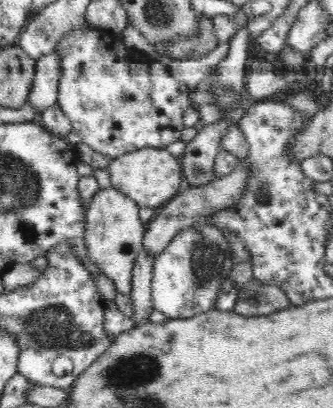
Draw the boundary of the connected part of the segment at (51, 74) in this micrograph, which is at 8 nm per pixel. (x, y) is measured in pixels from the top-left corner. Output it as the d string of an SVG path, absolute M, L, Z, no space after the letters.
M52 51L42 55L36 62L33 88L26 104L30 104L42 114L49 106L57 104L60 82L60 53Z

